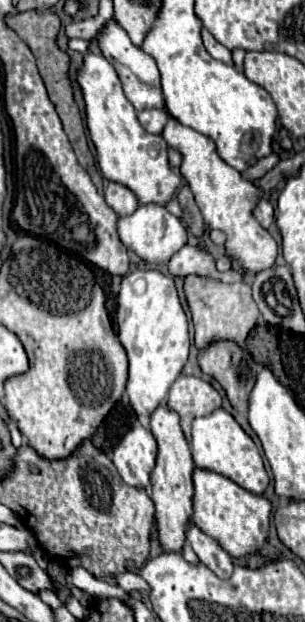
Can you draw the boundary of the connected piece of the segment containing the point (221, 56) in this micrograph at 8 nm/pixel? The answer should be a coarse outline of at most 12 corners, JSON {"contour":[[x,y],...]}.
{"contour":[[202,29],[206,51],[214,59],[232,63],[232,55],[224,45]]}

